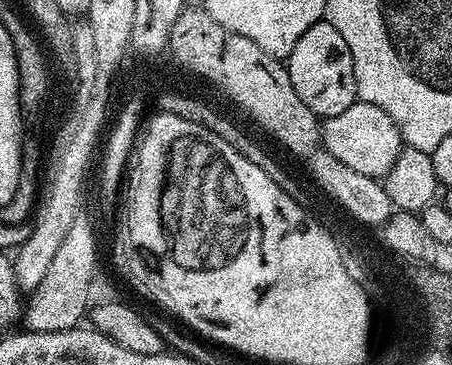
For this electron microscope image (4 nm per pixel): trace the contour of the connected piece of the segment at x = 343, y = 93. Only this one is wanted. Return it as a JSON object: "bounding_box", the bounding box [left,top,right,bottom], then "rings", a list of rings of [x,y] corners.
{"bounding_box":[285,19,358,119],"rings":[[[326,19],[313,23],[313,27],[309,27],[309,31],[305,31],[301,39],[297,39],[293,51],[285,59],[285,64],[293,83],[293,91],[301,95],[301,103],[305,103],[305,107],[309,107],[309,111],[313,111],[320,119],[349,111],[349,107],[358,98],[349,43],[345,43],[341,31],[337,31],[337,27],[333,27]]]}

